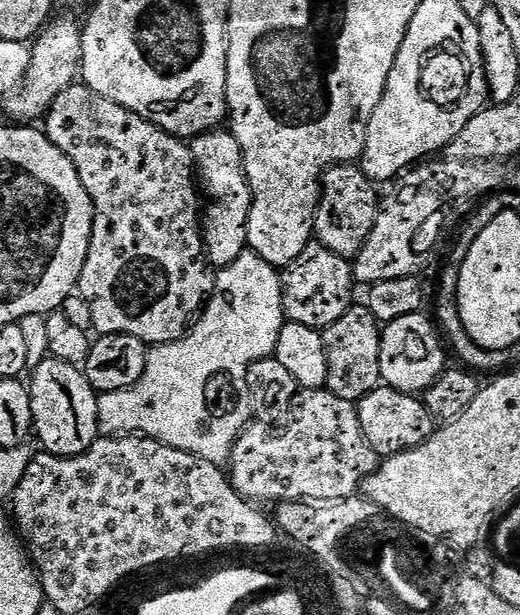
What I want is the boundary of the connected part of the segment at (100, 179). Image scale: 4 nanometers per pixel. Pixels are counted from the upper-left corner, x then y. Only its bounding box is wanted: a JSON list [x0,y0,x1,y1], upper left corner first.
[44,82,216,346]

